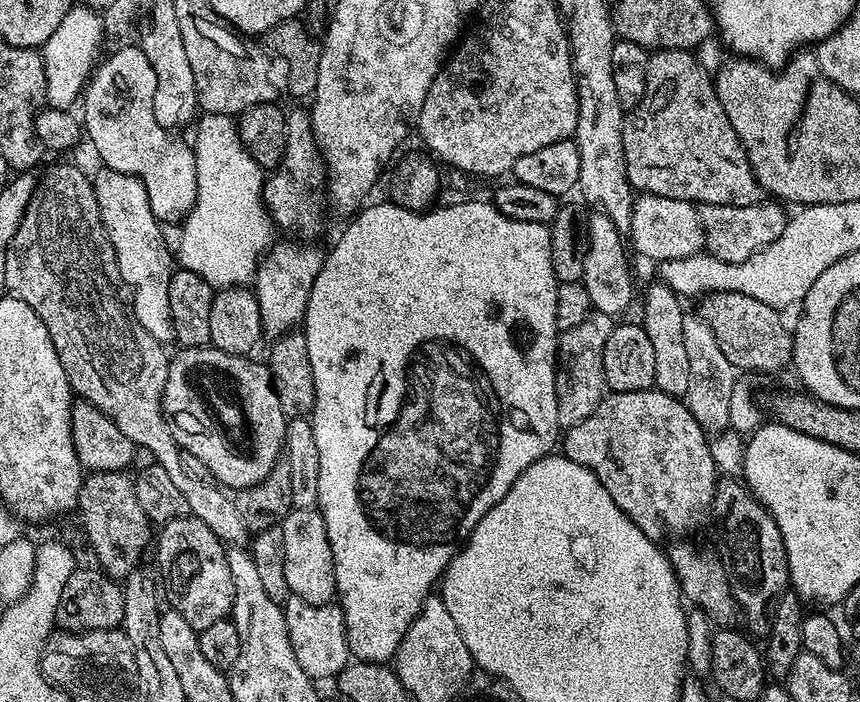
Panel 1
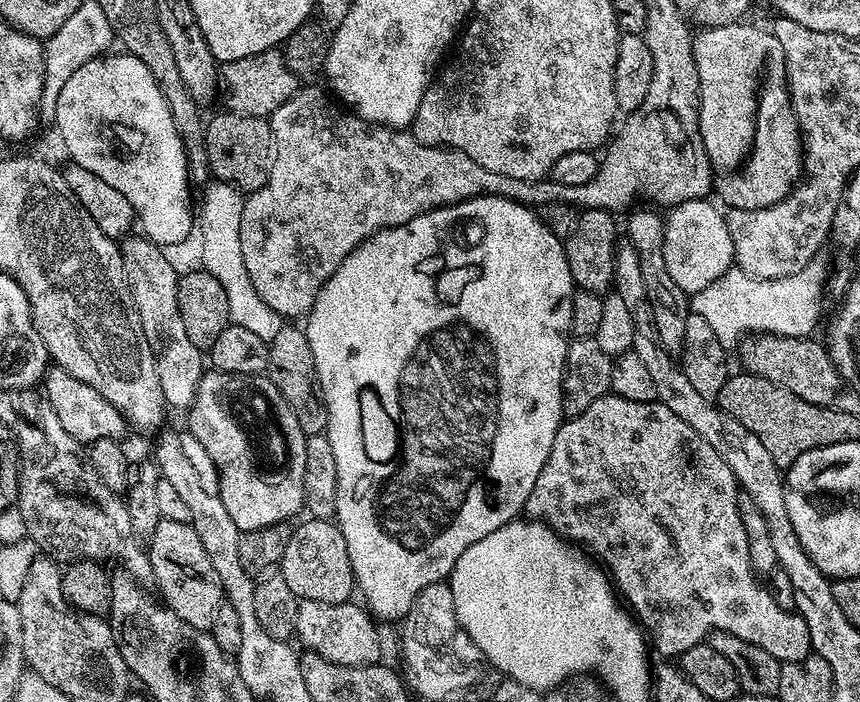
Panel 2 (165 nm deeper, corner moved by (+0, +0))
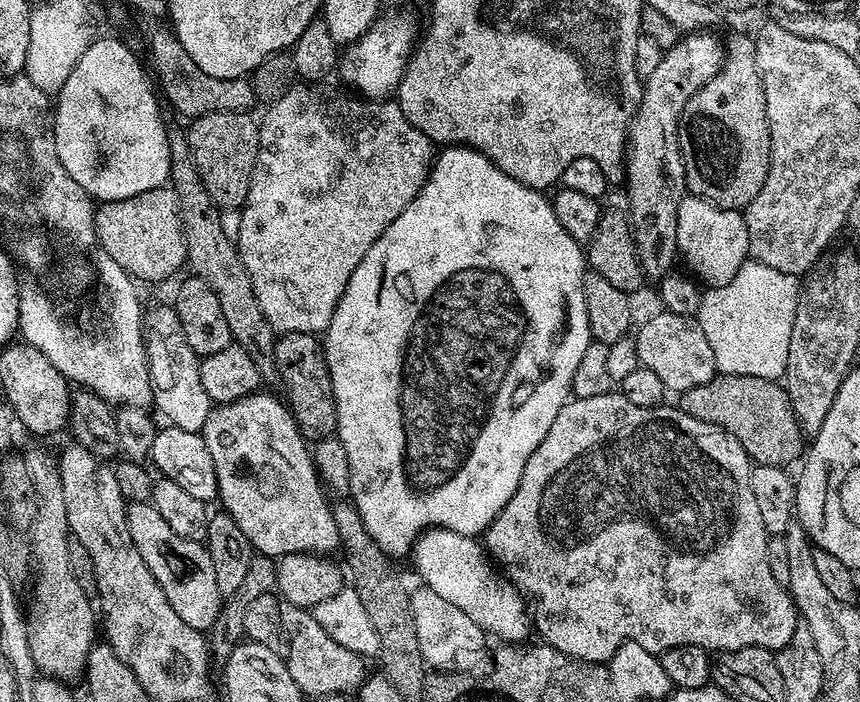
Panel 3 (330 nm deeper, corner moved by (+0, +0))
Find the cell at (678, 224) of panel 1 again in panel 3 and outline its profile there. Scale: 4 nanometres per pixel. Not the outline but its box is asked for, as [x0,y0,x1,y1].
[676,194,750,288]

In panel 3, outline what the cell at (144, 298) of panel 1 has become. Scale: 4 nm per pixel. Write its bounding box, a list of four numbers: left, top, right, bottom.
[142,303,213,432]

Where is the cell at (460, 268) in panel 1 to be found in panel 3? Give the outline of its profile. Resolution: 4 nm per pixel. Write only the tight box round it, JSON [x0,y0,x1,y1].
[322,146,593,558]

